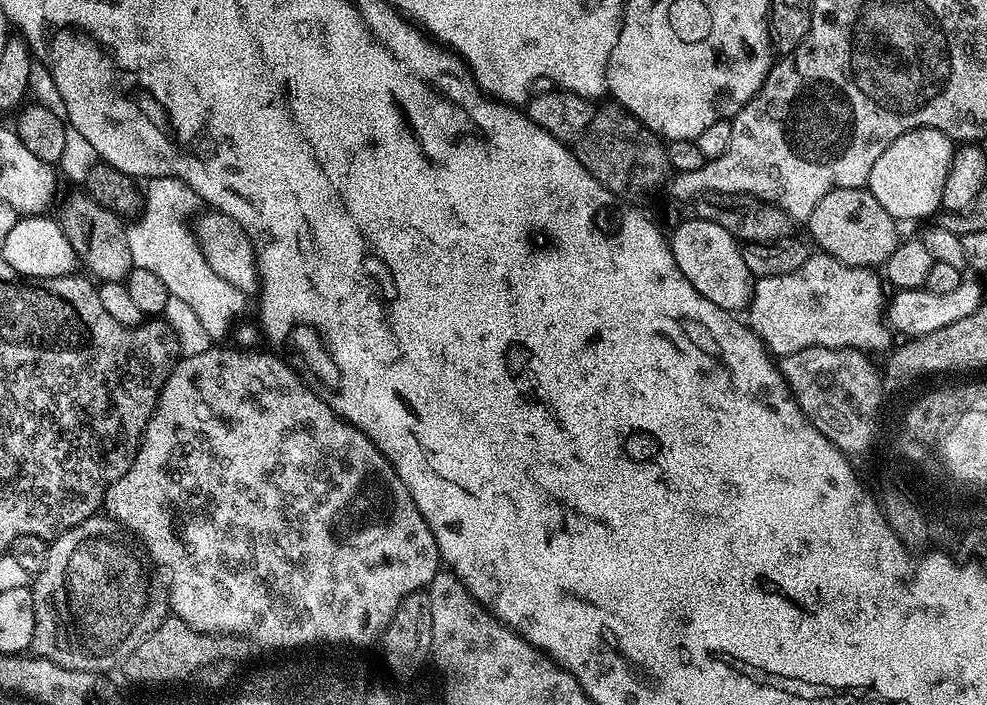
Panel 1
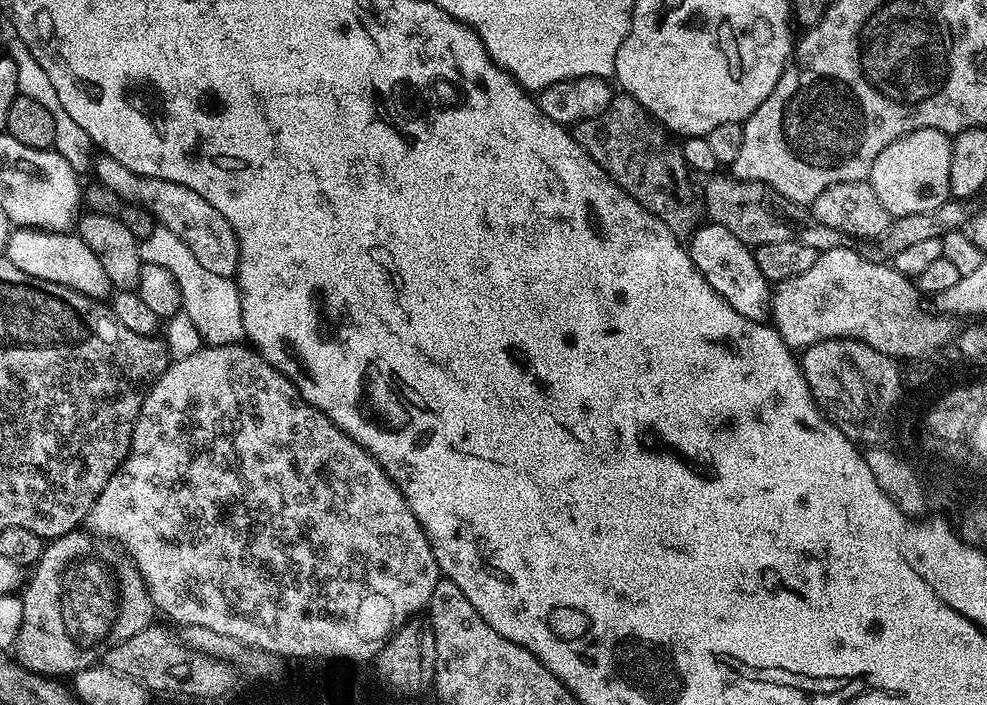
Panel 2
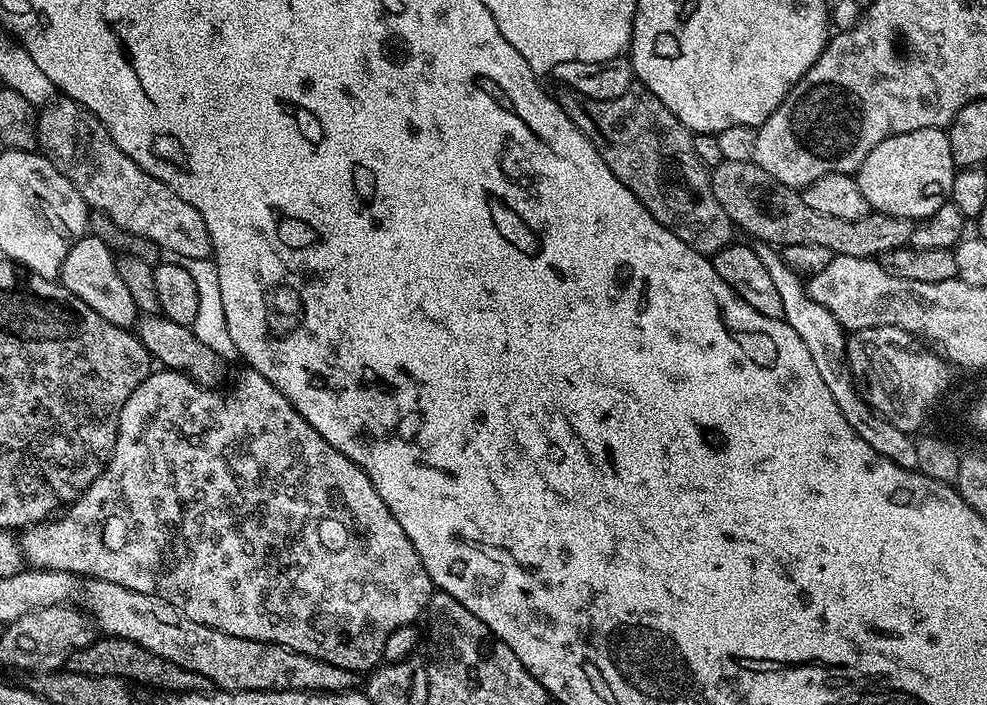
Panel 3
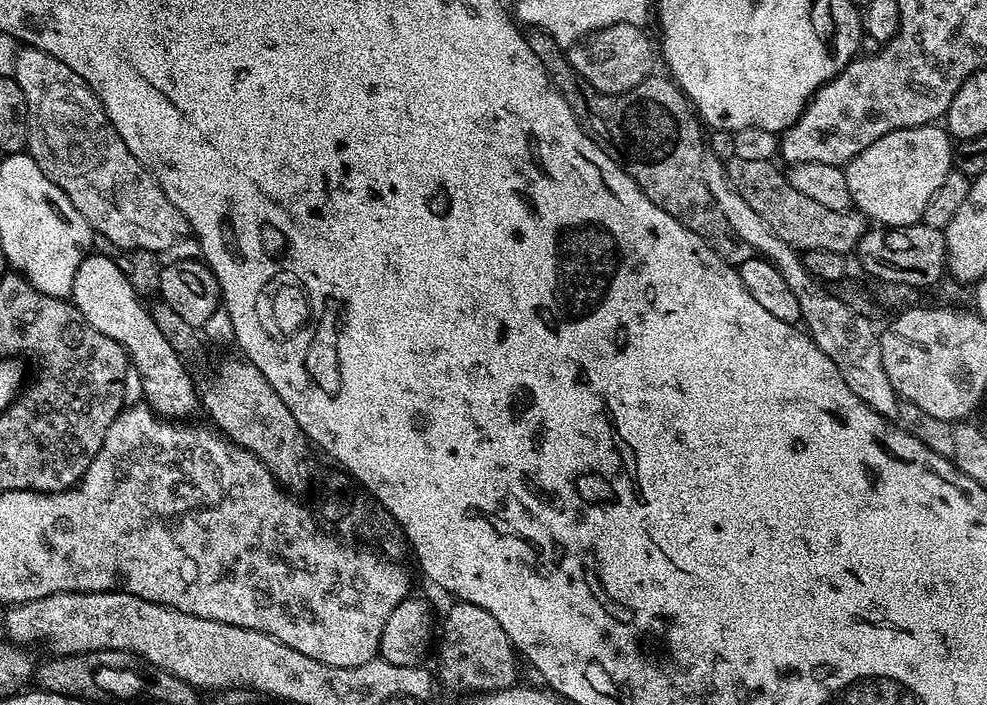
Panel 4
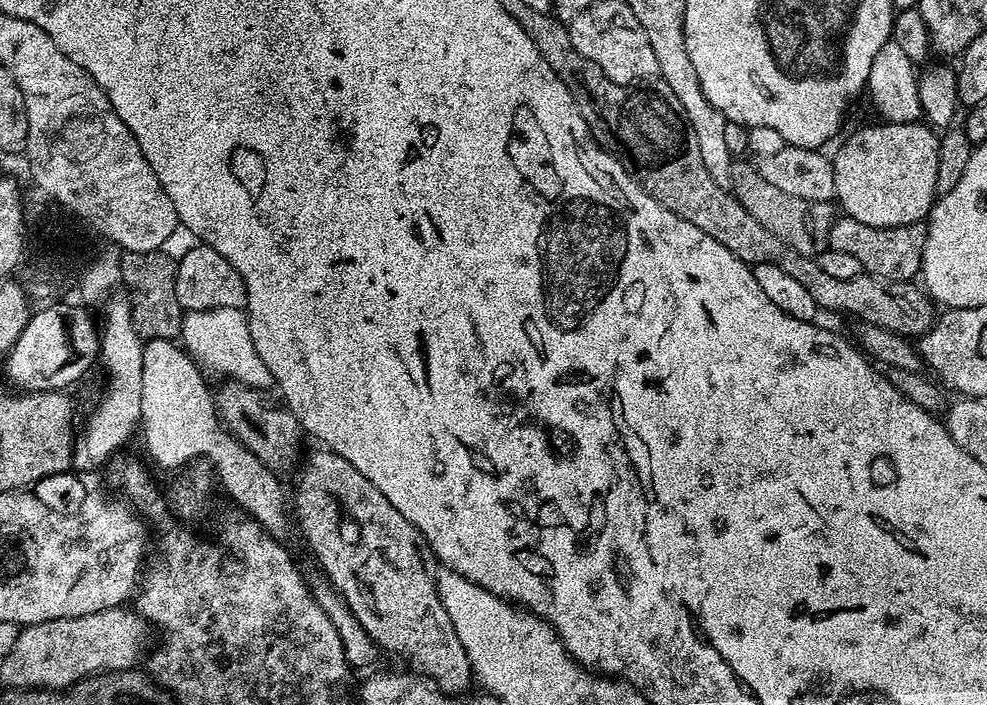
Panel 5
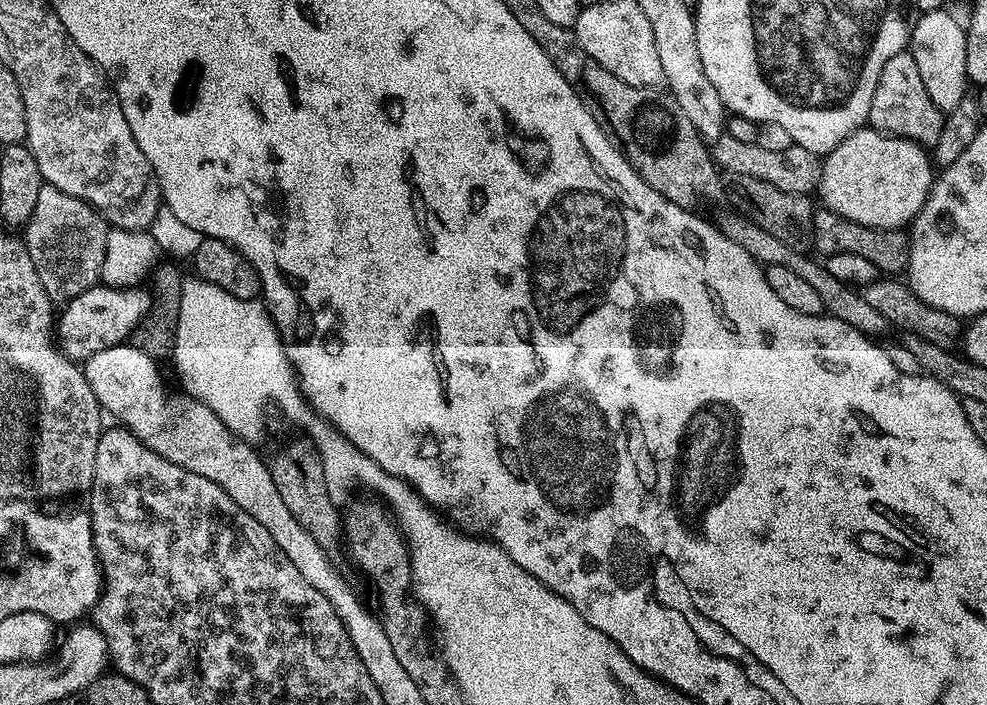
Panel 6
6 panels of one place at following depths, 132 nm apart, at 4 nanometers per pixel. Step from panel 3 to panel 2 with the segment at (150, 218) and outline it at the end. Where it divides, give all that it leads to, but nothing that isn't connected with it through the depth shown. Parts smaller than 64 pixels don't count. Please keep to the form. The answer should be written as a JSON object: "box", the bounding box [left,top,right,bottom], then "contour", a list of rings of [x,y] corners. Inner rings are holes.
{"box":[94,154,239,277],"contour":[[[100,154],[97,160],[95,157],[94,172],[95,168],[95,179],[99,183],[127,200],[129,204],[136,204],[149,212],[159,227],[177,236],[188,247],[202,270],[210,270],[210,274],[219,276],[235,277],[239,260],[236,235],[226,218],[218,214],[218,210],[214,210],[214,206],[210,206],[210,202],[206,202],[202,194],[194,194],[194,190],[169,180],[134,174],[134,170],[126,170],[122,162],[106,154]]]}

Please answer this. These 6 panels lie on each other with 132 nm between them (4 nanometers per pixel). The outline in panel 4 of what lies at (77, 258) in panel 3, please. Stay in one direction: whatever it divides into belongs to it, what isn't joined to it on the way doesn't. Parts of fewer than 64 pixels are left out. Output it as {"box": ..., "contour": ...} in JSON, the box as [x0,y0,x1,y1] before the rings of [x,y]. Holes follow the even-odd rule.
{"box":[70,255,198,422],"contour":[[[111,255],[85,256],[78,266],[78,274],[74,274],[70,299],[82,318],[86,318],[98,334],[106,334],[124,347],[135,375],[136,372],[140,375],[143,399],[157,416],[180,422],[191,417],[188,415],[192,411],[197,411],[198,384],[188,374],[185,357],[178,355],[174,346],[170,346],[170,342],[166,342],[165,336],[158,331],[145,301],[137,296],[134,286],[130,286],[126,274],[118,270]]]}

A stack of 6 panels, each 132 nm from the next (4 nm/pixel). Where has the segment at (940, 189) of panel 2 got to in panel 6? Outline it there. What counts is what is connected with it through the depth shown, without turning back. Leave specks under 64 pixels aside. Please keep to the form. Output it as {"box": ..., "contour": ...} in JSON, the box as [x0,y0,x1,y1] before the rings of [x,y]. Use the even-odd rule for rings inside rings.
{"box":[818,126,934,228],"contour":[[[871,126],[852,132],[832,152],[823,157],[820,165],[818,193],[823,207],[836,212],[842,218],[850,218],[850,222],[858,222],[871,228],[899,228],[911,225],[928,200],[928,194],[934,183],[933,161],[923,147],[913,140],[904,140],[900,136],[889,136],[877,132]]]}

